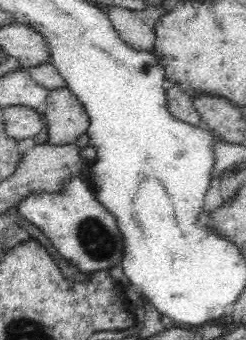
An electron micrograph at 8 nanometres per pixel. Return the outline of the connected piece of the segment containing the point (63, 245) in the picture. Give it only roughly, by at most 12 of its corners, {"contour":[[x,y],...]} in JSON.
{"contour":[[89,182],[30,192],[18,215],[80,272],[121,263],[122,233]]}

